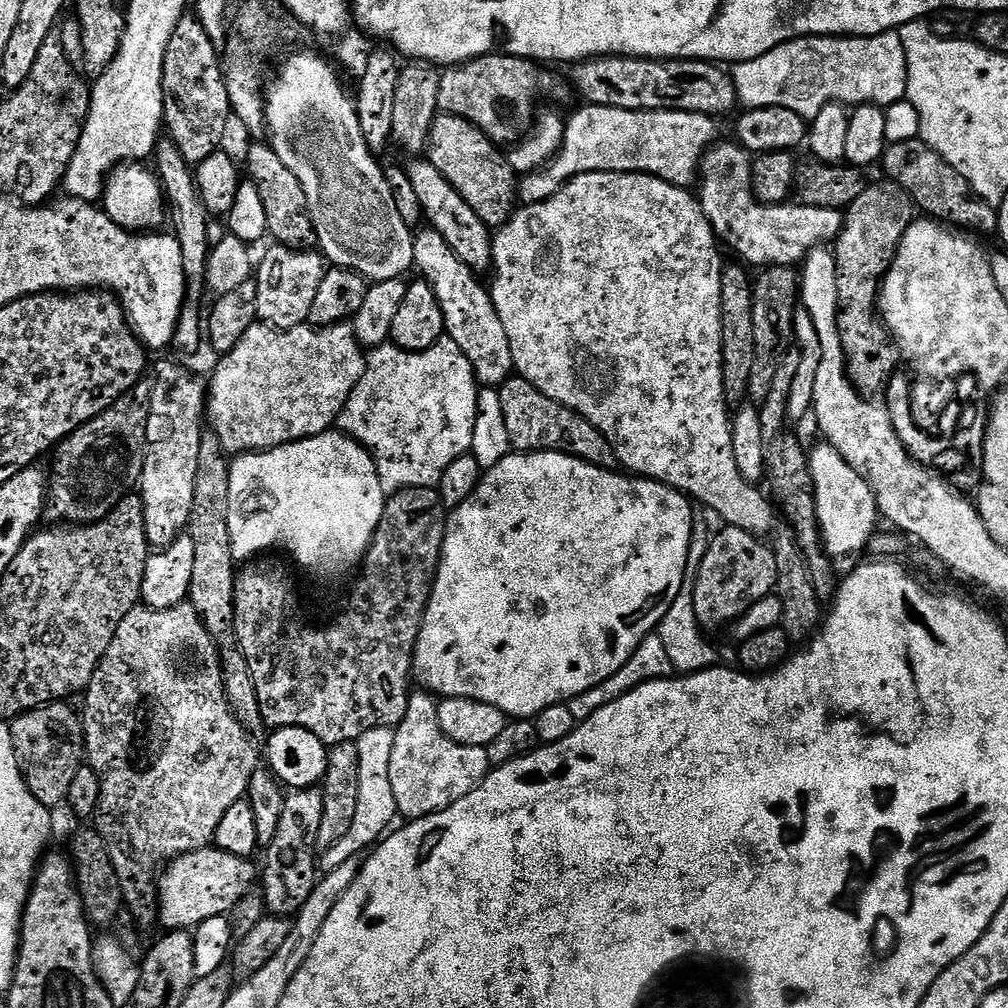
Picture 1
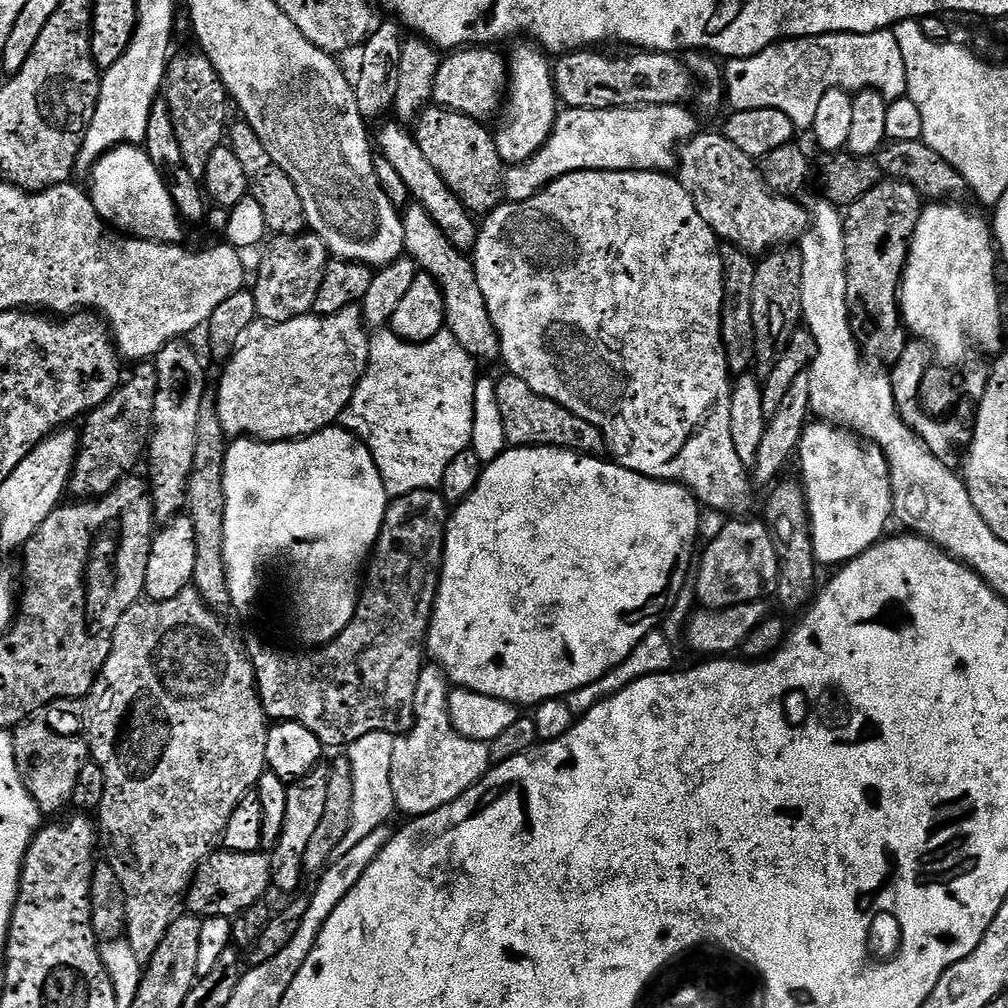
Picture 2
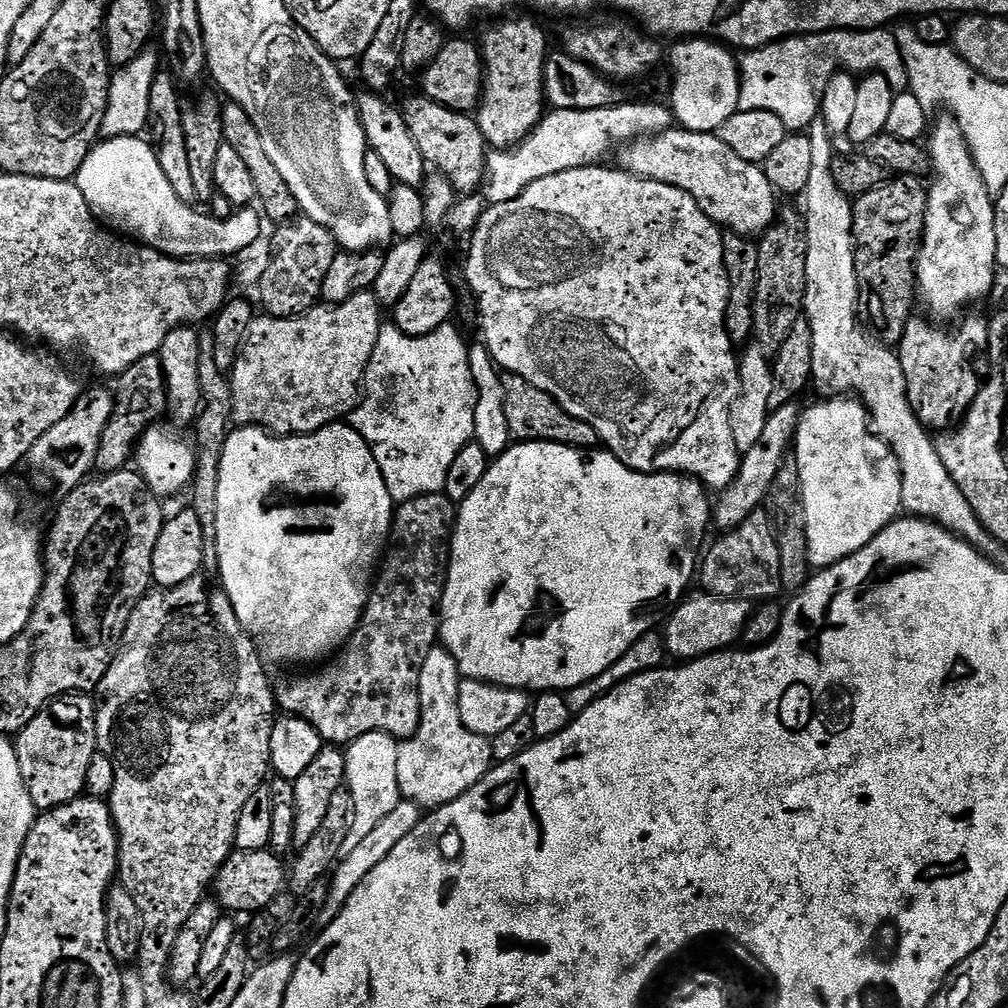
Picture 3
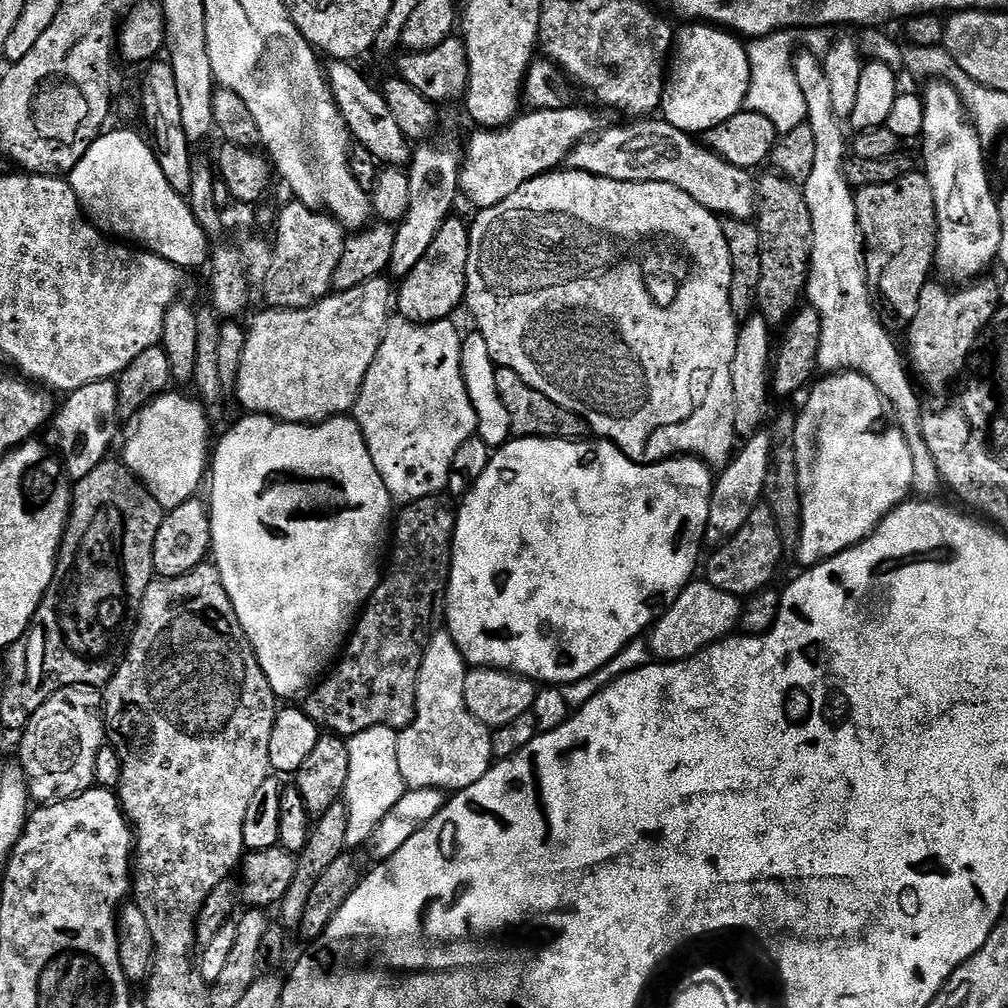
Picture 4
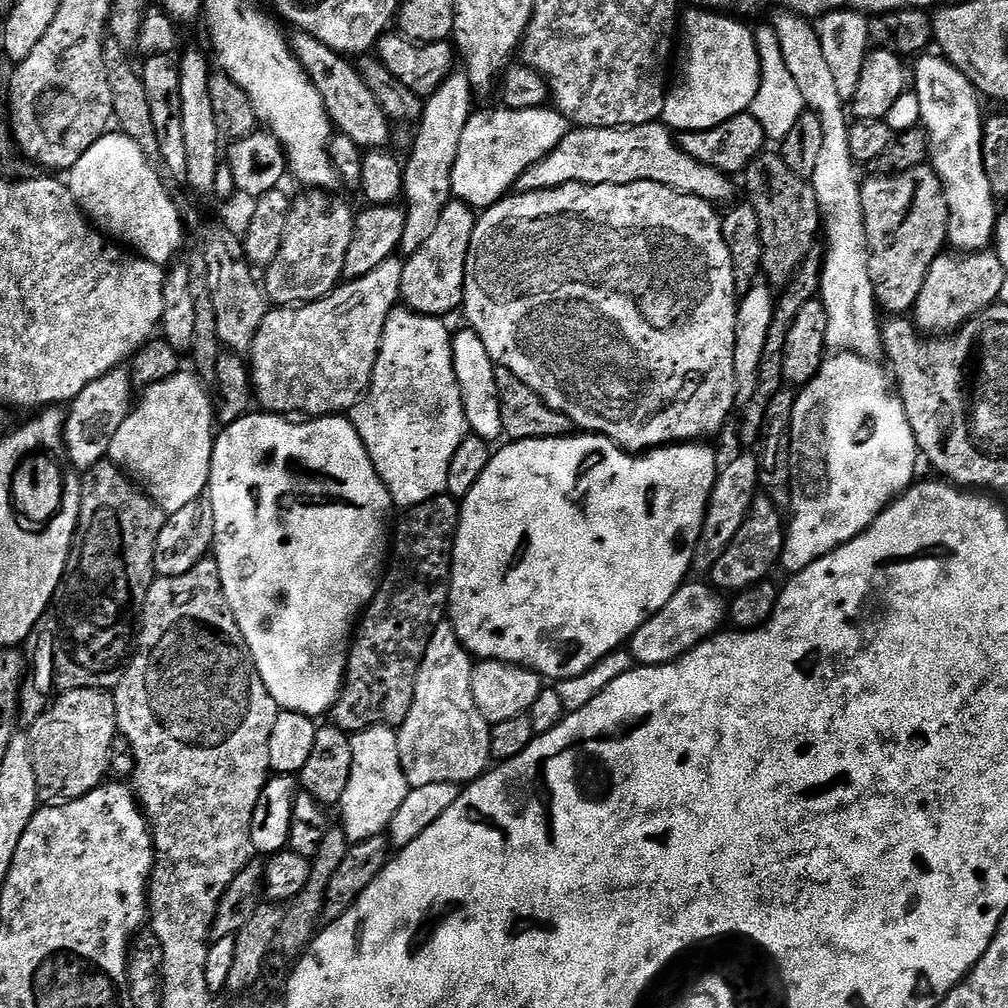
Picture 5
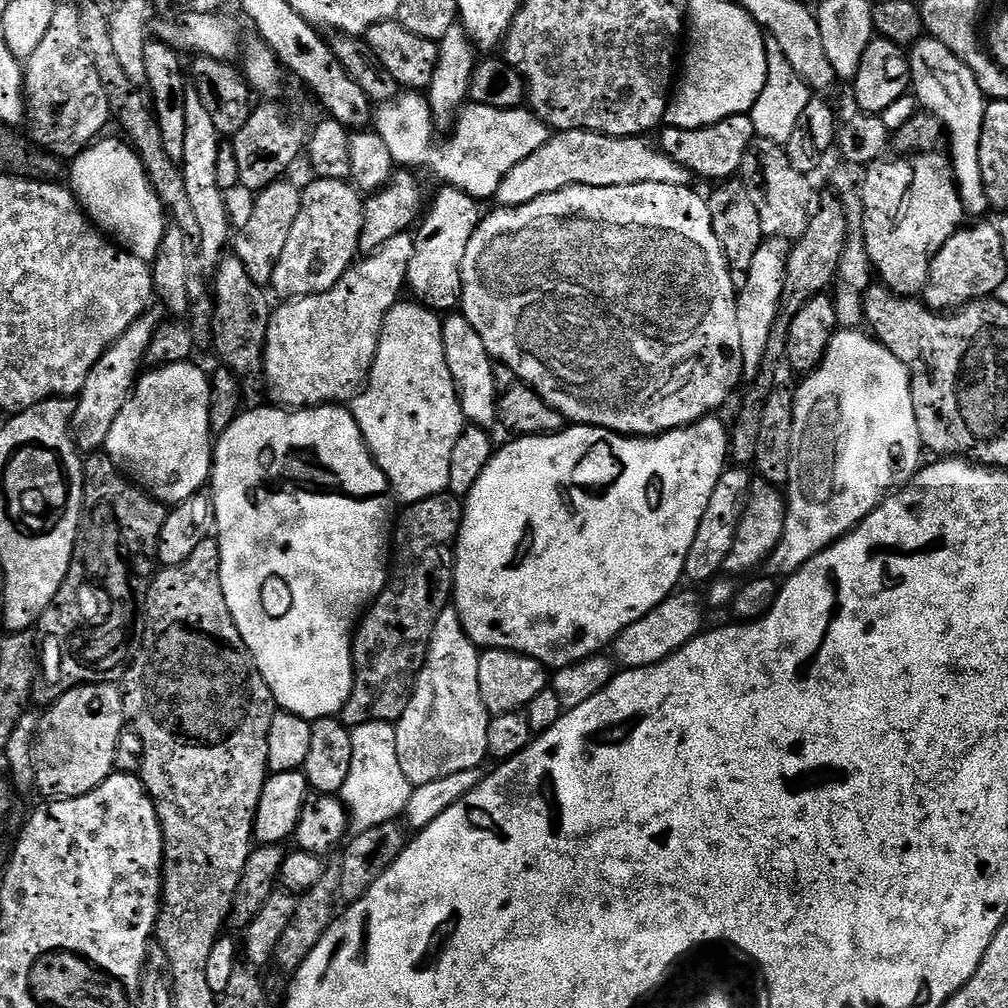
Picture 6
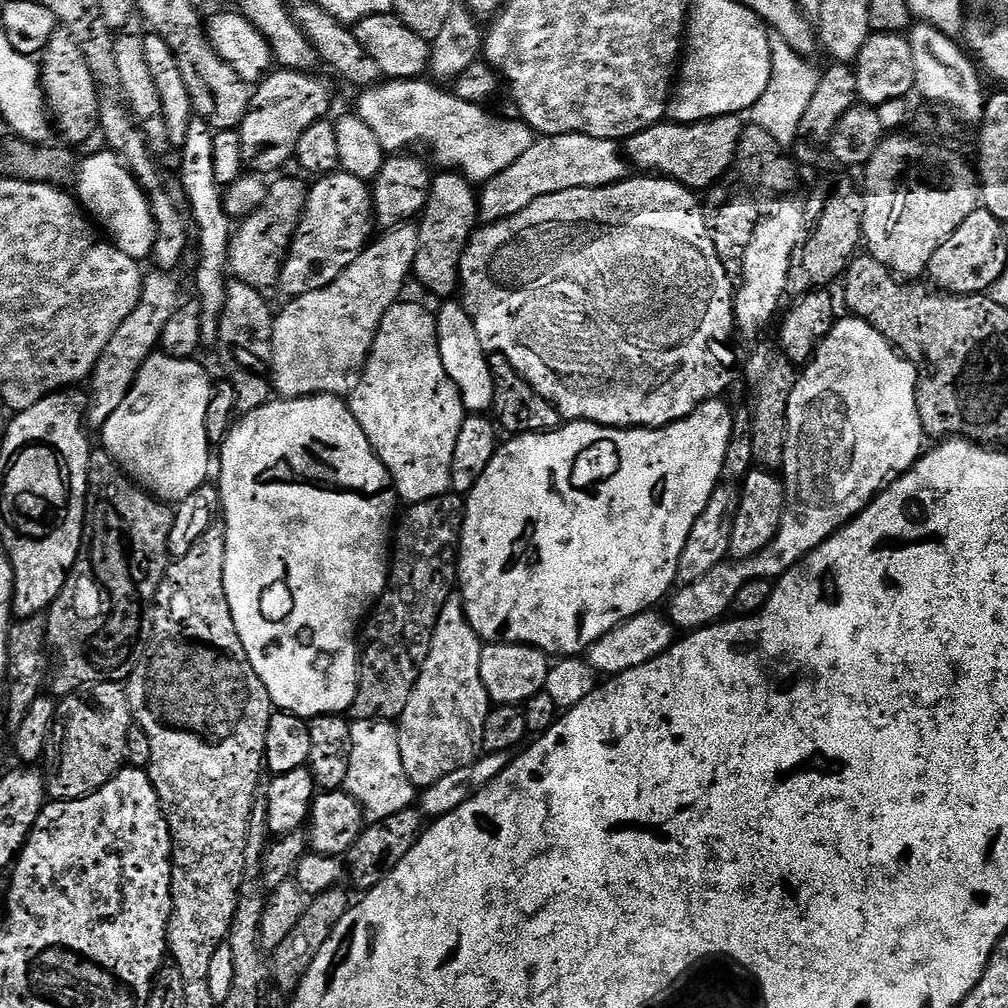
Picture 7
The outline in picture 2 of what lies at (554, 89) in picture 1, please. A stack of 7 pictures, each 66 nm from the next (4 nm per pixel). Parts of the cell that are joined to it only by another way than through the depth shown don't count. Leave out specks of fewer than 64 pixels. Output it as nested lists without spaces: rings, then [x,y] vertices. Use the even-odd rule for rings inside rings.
[[[469,46],[449,51],[440,61],[438,78],[434,78],[433,101],[439,107],[488,122],[499,108],[501,111],[510,83],[507,59],[500,57],[496,50],[492,46]]]

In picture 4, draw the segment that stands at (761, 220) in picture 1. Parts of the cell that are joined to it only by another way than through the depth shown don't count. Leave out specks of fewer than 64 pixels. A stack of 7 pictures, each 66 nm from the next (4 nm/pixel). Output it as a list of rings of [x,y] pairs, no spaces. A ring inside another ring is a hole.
[[[640,118],[635,122],[624,122],[621,128],[608,128],[597,131],[587,140],[575,144],[568,154],[567,167],[573,172],[585,172],[602,178],[614,178],[622,182],[662,182],[690,194],[698,206],[716,213],[721,218],[733,220],[752,220],[758,207],[754,176],[749,169],[739,168],[714,154],[703,143],[696,144],[691,135],[674,126],[670,126],[663,118]]]

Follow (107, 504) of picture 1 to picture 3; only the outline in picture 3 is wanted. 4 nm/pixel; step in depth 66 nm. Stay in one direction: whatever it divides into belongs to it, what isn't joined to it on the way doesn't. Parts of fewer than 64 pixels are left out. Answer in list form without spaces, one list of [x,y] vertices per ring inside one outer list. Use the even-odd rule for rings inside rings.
[[[159,355],[138,358],[138,362],[127,368],[119,380],[120,389],[114,392],[116,405],[106,430],[102,430],[96,455],[96,468],[101,473],[121,471],[127,465],[124,463],[133,459],[134,449],[145,430],[153,427],[168,407],[168,391],[164,388],[164,371]]]

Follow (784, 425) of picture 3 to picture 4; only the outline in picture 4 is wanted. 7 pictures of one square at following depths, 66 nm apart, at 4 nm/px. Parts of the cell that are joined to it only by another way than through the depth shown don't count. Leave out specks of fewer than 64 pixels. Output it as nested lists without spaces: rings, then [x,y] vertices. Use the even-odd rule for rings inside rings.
[[[759,430],[747,437],[744,449],[733,455],[728,461],[727,468],[723,469],[715,477],[712,485],[712,497],[710,498],[710,518],[706,522],[705,541],[709,545],[719,546],[724,544],[750,518],[750,514],[755,510],[757,504],[764,498],[764,487],[766,486],[766,470],[770,468],[770,454],[772,453],[772,437],[767,431]]]

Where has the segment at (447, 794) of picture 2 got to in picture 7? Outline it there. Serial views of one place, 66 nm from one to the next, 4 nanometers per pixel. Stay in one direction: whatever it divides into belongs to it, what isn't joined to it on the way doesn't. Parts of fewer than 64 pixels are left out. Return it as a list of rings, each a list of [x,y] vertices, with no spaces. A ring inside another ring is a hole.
[[[453,598],[442,606],[442,614],[438,618],[438,626],[432,635],[430,654],[416,680],[414,694],[410,694],[410,702],[406,702],[406,710],[401,714],[398,727],[400,730],[400,749],[402,764],[410,783],[417,789],[428,788],[438,778],[446,778],[446,774],[454,774],[454,770],[464,768],[481,755],[484,742],[484,727],[490,711],[490,701],[486,694],[486,686],[482,686],[482,641],[472,629],[464,613],[464,601]]]

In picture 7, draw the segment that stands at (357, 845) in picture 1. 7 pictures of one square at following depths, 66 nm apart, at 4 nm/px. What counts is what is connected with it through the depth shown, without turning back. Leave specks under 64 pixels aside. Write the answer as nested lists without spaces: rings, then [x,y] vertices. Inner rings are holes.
[[[377,719],[352,720],[351,725],[350,774],[346,774],[343,791],[360,803],[365,817],[372,822],[388,819],[413,807],[418,800],[418,789],[409,782],[402,764],[399,727],[393,721]]]

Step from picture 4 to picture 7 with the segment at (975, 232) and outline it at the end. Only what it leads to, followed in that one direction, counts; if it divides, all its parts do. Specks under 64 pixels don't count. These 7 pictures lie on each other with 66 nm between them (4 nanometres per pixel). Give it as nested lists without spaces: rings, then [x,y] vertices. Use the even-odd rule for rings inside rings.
[[[917,23],[911,29],[908,41],[914,50],[915,91],[921,92],[925,101],[951,108],[961,121],[983,121],[986,91],[980,85],[981,73],[973,57],[953,37],[942,34],[942,30],[929,24]]]

